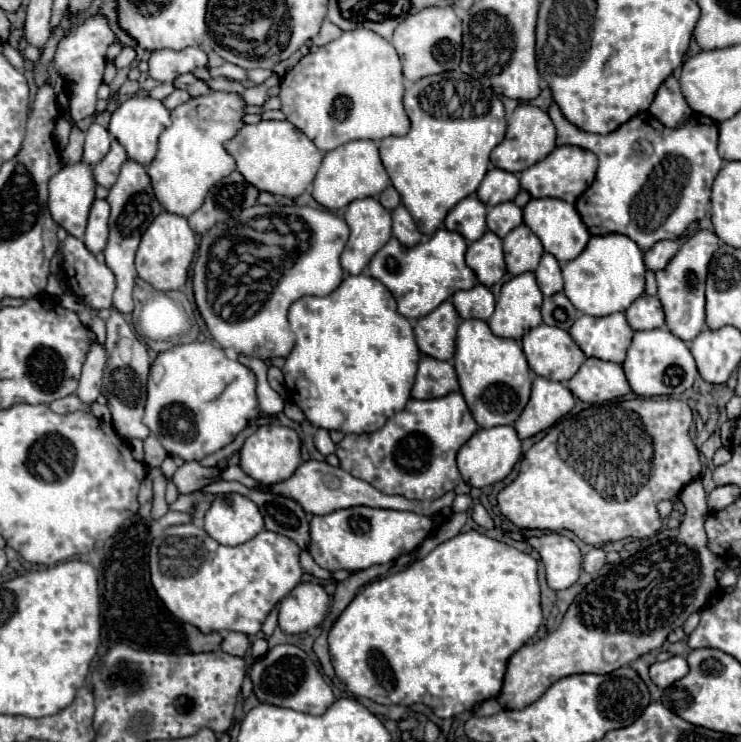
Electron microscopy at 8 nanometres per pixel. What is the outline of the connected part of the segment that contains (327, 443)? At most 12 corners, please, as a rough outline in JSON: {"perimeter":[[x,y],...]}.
{"perimeter":[[329,432],[315,434],[315,446],[323,456],[335,452]]}

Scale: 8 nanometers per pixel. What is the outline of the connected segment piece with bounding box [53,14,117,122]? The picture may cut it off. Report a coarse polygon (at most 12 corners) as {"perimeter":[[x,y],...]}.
{"perimeter":[[101,14],[67,28],[53,66],[75,122],[91,116],[115,32]]}

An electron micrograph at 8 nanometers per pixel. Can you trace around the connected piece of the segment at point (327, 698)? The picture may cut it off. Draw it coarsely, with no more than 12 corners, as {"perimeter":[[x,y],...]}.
{"perimeter":[[299,646],[251,666],[261,702],[325,714],[335,700]]}

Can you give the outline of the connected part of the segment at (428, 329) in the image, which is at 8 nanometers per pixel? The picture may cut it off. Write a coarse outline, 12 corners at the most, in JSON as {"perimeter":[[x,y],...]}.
{"perimeter":[[445,300],[415,322],[419,350],[449,360],[459,314]]}

